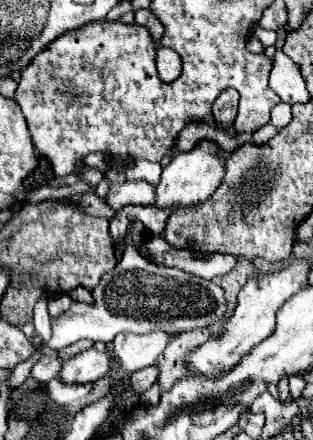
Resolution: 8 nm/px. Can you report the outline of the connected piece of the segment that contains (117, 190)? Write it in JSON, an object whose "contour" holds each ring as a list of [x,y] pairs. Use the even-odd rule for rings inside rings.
{"contour":[[[136,180],[136,182],[124,182],[124,184],[112,184],[110,192],[106,196],[108,204],[114,210],[120,210],[126,204],[152,204],[152,196],[156,186],[148,184],[146,180]]]}

